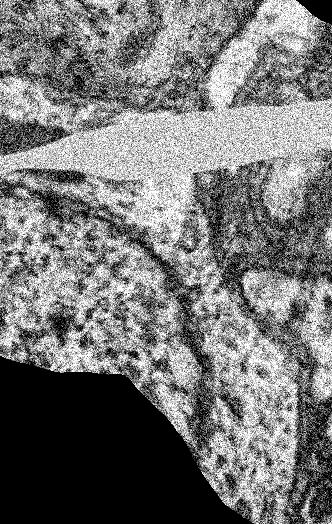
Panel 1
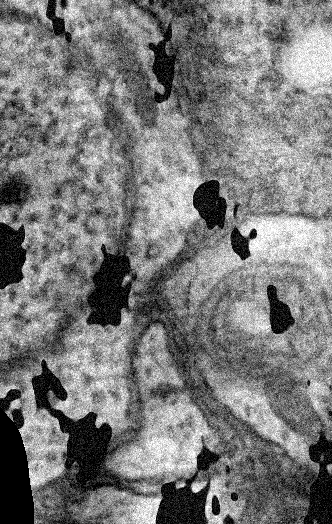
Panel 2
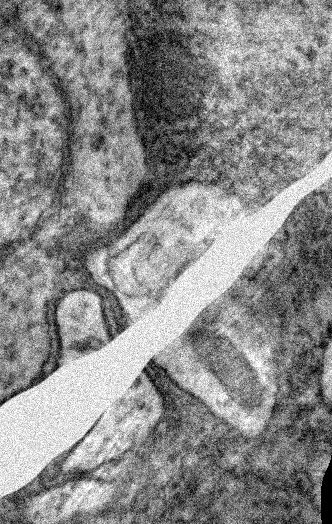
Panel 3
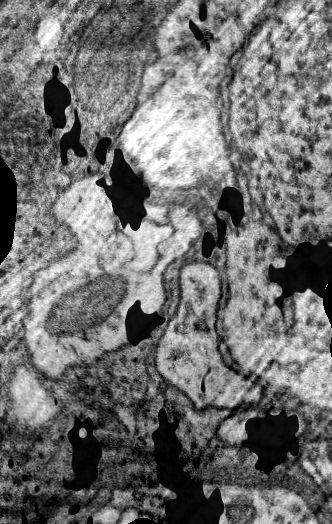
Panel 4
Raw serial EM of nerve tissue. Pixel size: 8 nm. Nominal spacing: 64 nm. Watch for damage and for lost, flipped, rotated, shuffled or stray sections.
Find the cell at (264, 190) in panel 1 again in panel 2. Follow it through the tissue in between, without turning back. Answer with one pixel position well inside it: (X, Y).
(247, 319)

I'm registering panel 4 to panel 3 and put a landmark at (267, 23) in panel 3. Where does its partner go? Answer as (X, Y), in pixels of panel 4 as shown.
(22, 9)

